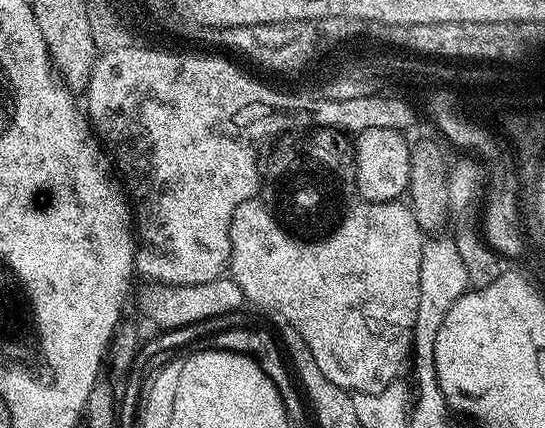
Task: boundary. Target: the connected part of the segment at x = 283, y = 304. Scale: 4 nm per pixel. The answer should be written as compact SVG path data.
M253 198L242 202L234 210L228 231L232 247L228 268L230 277L242 288L242 294L245 295L249 305L257 304L260 308L269 308L270 311L277 312L284 324L294 326L294 330L298 330L298 334L302 334L302 338L306 338L306 346L310 346L310 354L314 354L314 362L318 362L318 370L322 370L322 374L326 374L326 378L330 378L330 382L334 382L334 386L344 388L351 393L378 394L382 390L386 390L386 386L397 383L399 376L396 375L399 374L403 364L405 367L406 359L412 351L412 331L418 314L418 294L420 293L418 270L422 262L424 240L420 227L416 224L416 219L412 217L412 209L407 203L387 200L377 204L360 202L357 205L353 212L349 211L344 219L323 238L297 238L293 233L285 230L268 213L267 208L259 199Z

